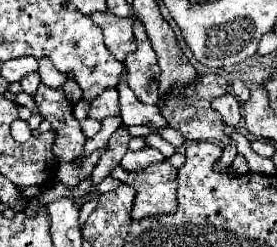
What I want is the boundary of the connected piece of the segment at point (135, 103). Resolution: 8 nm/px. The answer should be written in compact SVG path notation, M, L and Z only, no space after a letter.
M126 69L122 71L122 77L116 85L118 101L120 101L120 117L122 117L124 125L126 127L128 125L148 125L152 129L166 127L166 119L160 115L160 109L138 101L138 97L132 93L132 89L126 87L124 83L126 83Z

